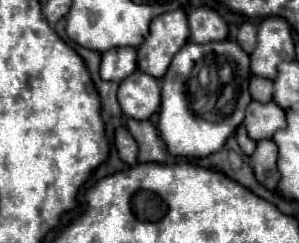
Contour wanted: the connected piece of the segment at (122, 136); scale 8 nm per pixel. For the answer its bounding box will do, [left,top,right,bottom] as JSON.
[115,126,137,166]

